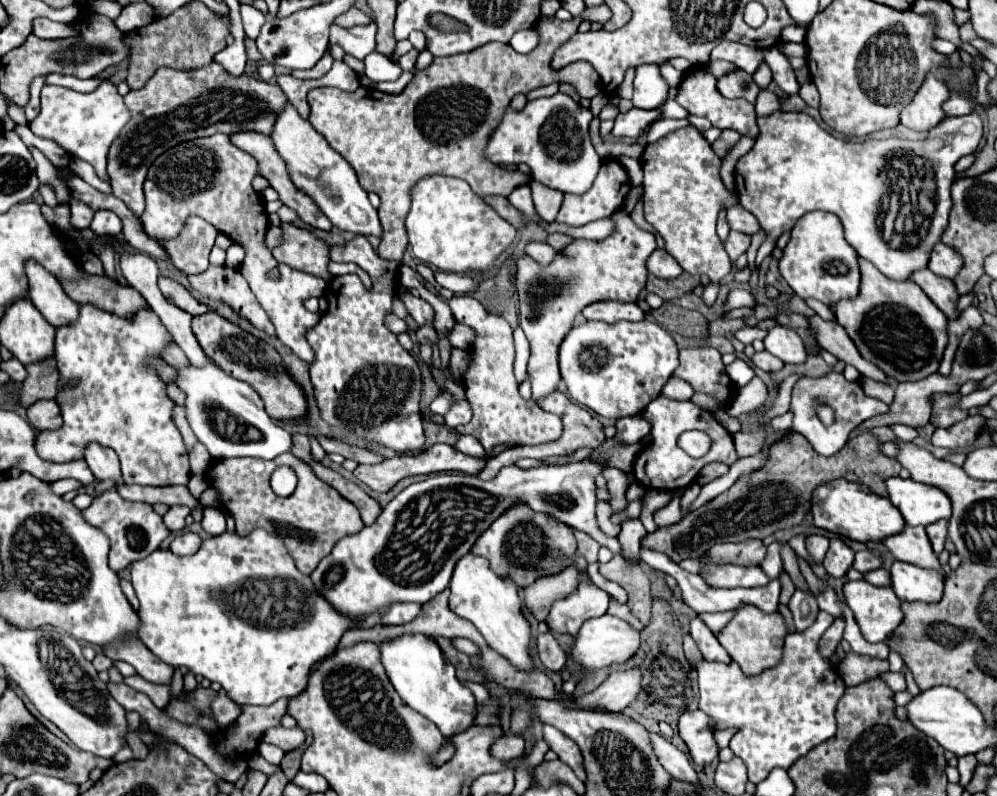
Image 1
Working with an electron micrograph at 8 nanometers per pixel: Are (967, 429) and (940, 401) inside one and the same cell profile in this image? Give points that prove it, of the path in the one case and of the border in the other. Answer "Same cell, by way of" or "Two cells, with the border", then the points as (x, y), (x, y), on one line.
Two cells, with the border (937, 428), (948, 429), (949, 427), (955, 425), (955, 423), (967, 419), (969, 415)

